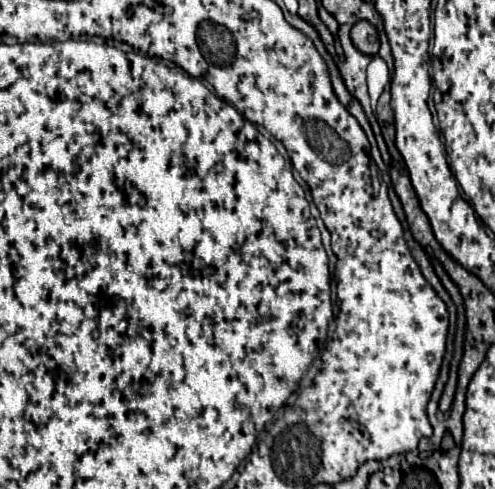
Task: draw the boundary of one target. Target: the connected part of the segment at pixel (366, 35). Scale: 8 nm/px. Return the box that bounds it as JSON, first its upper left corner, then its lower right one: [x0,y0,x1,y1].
[350,21,380,55]

